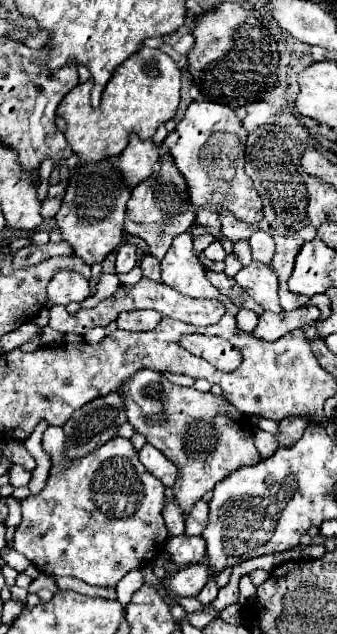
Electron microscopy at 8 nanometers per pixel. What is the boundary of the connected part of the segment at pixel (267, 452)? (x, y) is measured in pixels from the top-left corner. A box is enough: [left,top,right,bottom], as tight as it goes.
[255,430,279,458]

